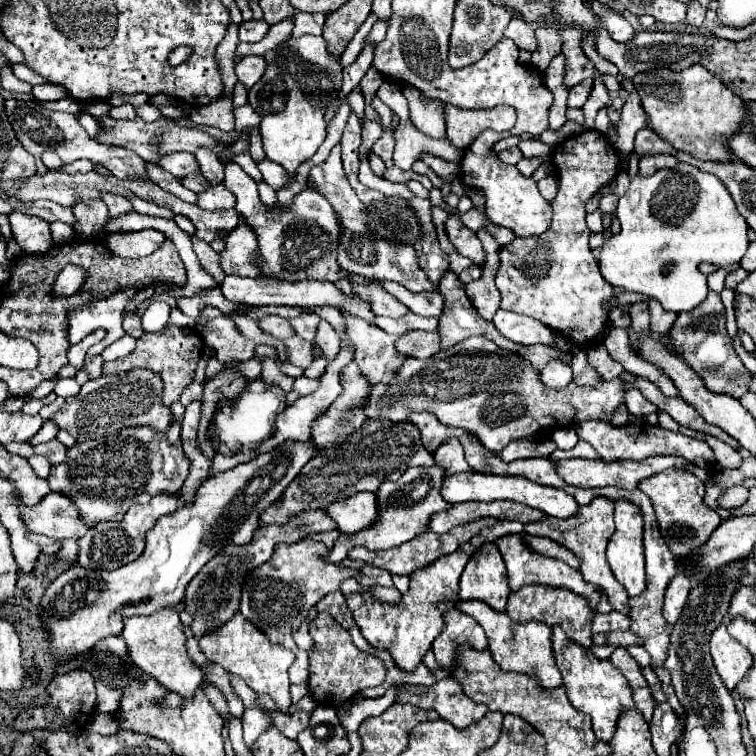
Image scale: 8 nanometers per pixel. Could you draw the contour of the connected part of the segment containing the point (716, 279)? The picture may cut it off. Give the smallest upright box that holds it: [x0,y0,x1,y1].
[708,263,740,292]

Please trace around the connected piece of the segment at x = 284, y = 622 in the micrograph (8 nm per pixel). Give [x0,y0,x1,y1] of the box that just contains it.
[240,538,358,684]

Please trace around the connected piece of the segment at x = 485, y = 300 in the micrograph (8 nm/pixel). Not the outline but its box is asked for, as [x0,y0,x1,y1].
[466,232,500,320]

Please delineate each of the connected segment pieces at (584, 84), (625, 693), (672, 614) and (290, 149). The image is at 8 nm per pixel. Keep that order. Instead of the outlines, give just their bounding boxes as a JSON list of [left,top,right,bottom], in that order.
[[568,80,592,108],[552,628,636,742],[664,574,692,626],[248,36,342,172]]

